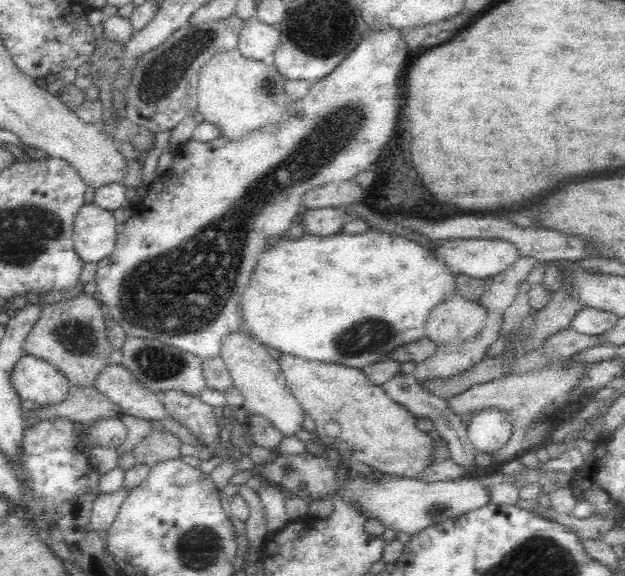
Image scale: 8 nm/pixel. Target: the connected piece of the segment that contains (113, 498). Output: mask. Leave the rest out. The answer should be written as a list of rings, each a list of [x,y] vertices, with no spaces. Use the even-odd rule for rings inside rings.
[[[125,491],[111,492],[110,494],[102,494],[98,496],[94,503],[92,516],[89,525],[86,526],[88,531],[93,530],[101,535],[104,542],[107,540],[107,532],[114,524],[115,518],[119,512],[119,508],[129,493]]]

